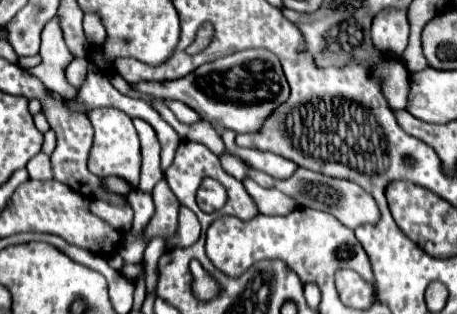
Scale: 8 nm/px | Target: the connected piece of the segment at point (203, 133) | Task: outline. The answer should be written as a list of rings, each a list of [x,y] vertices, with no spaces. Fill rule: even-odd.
[[[154,103],[154,107],[156,107],[156,109],[160,111],[160,115],[180,133],[180,137],[182,137],[184,141],[202,143],[202,145],[206,145],[210,151],[214,151],[218,157],[220,157],[224,151],[228,151],[226,145],[222,143],[218,131],[216,131],[210,123],[206,123],[206,121],[200,119],[200,121],[196,121],[194,125],[184,125],[184,123],[178,123],[178,119],[174,117],[174,113],[168,111],[168,107],[164,107],[162,103]]]

